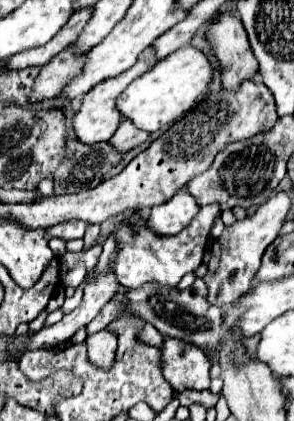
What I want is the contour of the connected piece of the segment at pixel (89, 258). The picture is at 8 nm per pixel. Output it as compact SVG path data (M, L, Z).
M95 244L95 246L91 246L91 248L79 252L66 251L64 253L64 258L68 267L81 263L83 266L87 266L87 270L95 268L99 256L101 256L101 244Z

